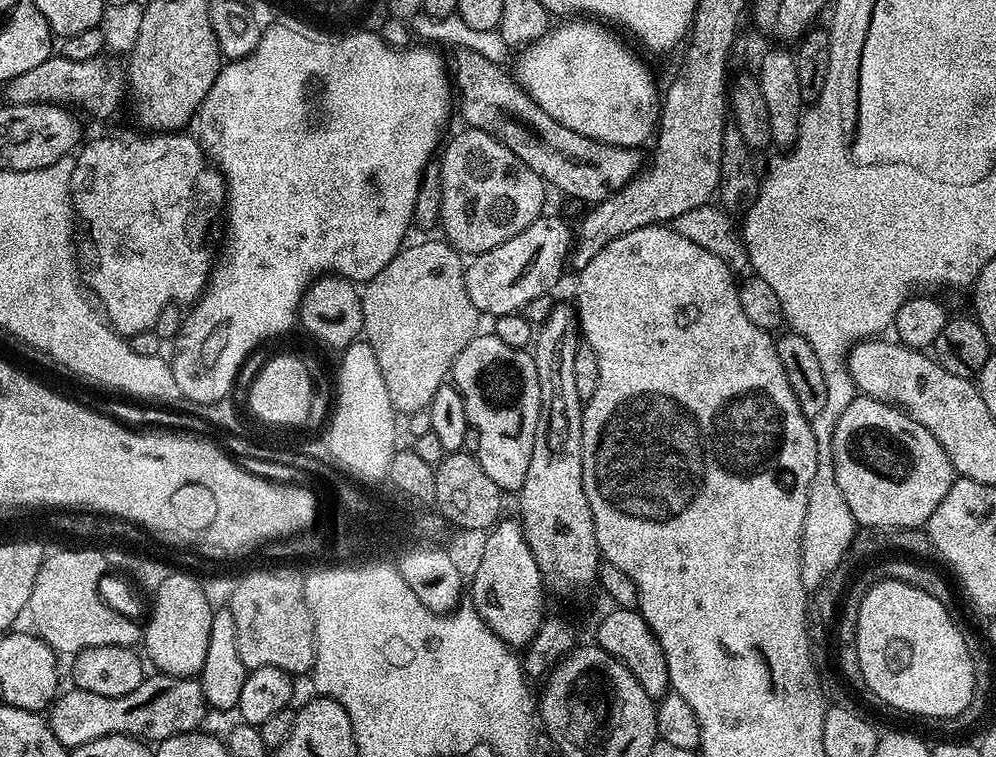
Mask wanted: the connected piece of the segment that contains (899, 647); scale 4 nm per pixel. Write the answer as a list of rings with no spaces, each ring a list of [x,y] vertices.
[[[879,580],[878,583],[872,584],[866,590],[866,594],[860,603],[860,609],[856,615],[856,645],[858,646],[858,662],[862,670],[862,678],[864,679],[863,687],[869,688],[878,699],[884,704],[889,704],[892,708],[897,708],[900,712],[909,712],[912,716],[952,716],[959,717],[962,710],[966,710],[966,706],[970,702],[972,692],[976,689],[976,664],[972,656],[968,653],[968,644],[964,641],[964,636],[960,633],[958,625],[952,621],[953,613],[946,606],[937,604],[934,598],[930,598],[930,594],[918,590],[918,586],[904,585],[897,580]]]

